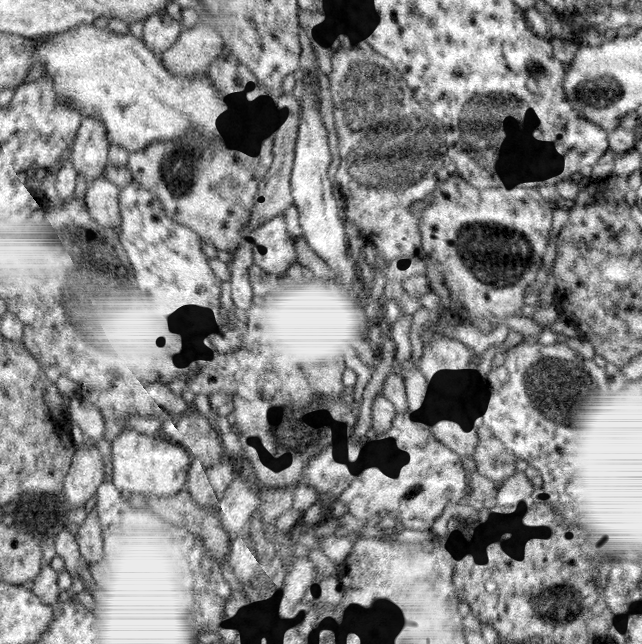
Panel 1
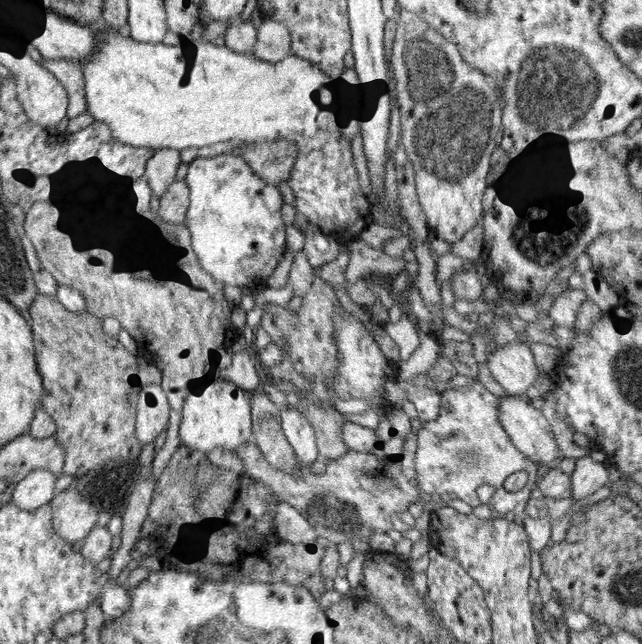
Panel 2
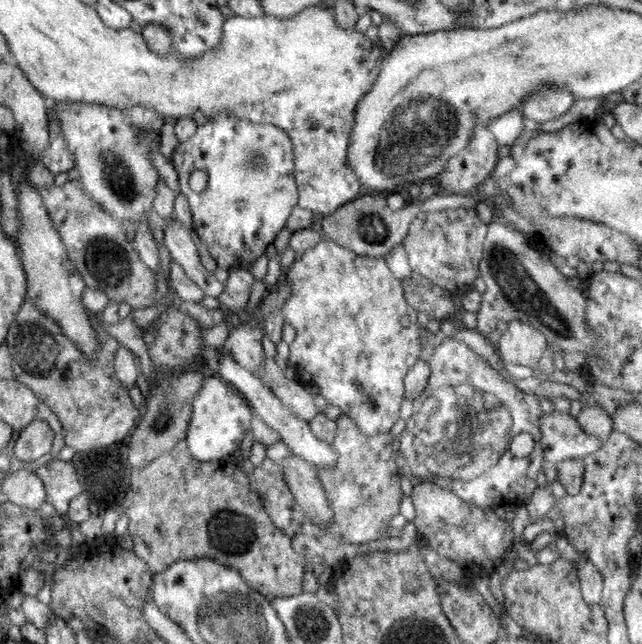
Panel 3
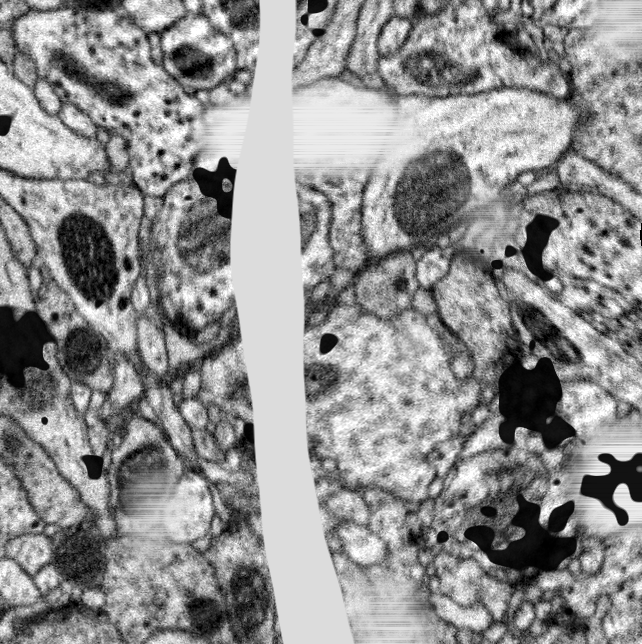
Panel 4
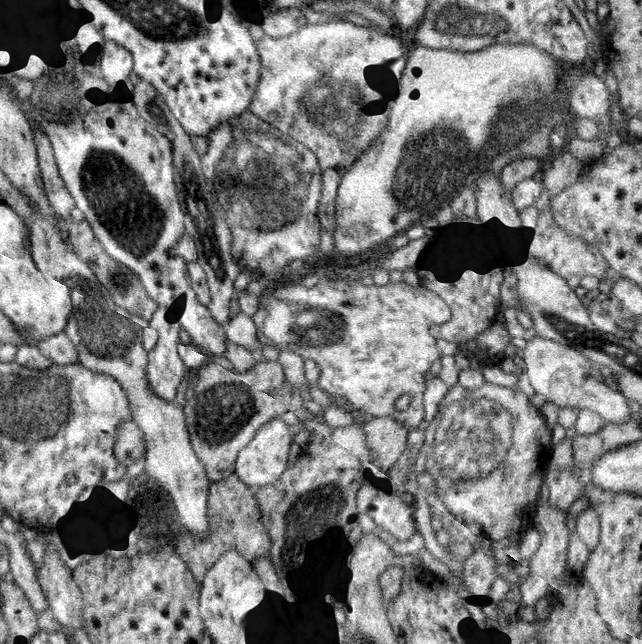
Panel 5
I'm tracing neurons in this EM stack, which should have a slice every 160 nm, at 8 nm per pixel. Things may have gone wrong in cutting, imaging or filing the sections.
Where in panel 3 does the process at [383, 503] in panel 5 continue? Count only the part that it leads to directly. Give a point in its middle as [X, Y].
[296, 433]

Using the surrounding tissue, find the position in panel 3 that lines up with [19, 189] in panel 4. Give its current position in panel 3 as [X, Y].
[49, 102]

